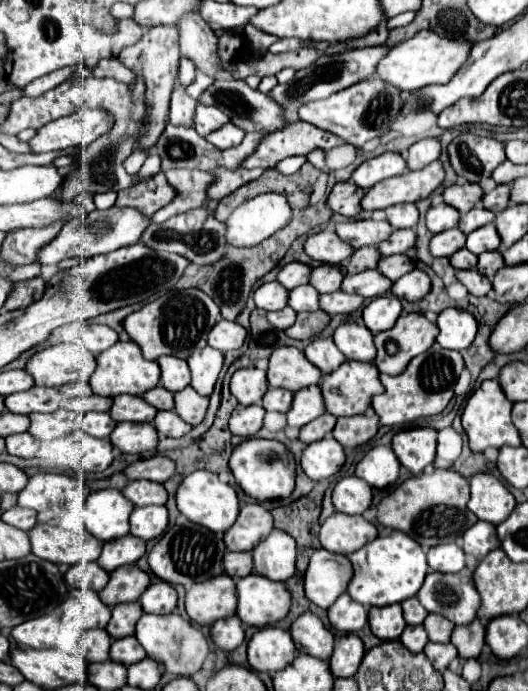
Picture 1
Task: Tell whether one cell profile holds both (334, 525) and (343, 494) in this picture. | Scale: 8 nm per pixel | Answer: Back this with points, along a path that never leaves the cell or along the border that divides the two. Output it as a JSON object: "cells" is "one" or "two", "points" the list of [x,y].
{"cells":"two","points":[[334,511],[343,514],[348,514],[349,516],[362,515]]}

